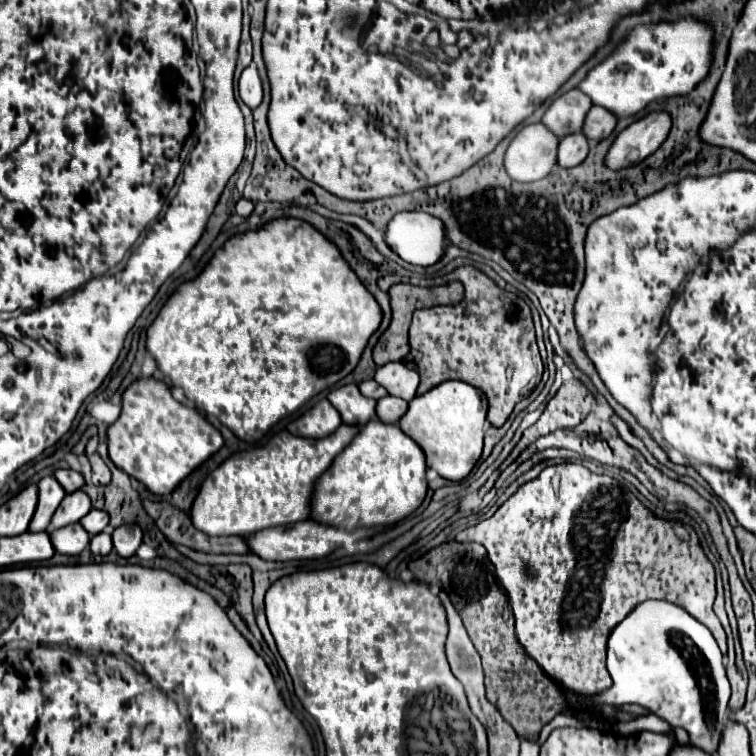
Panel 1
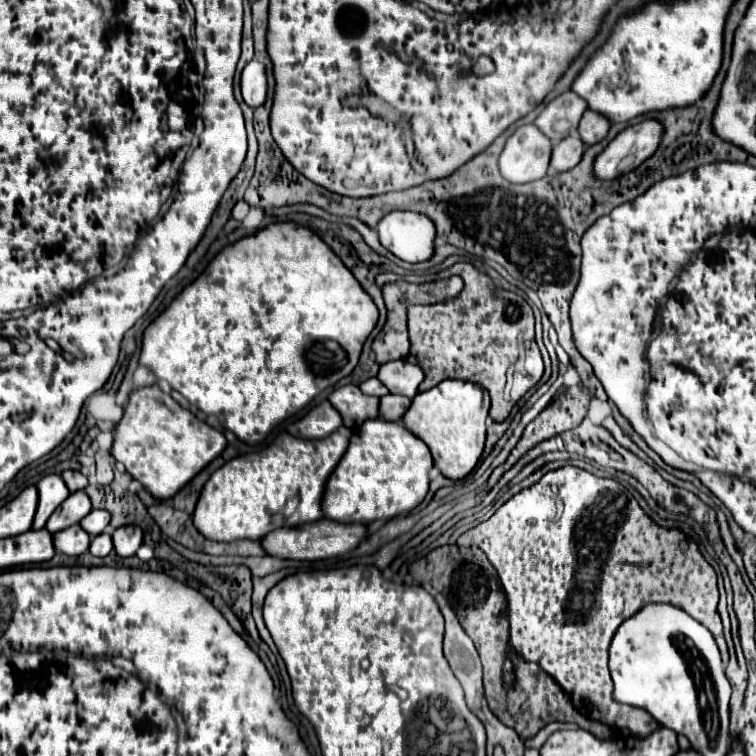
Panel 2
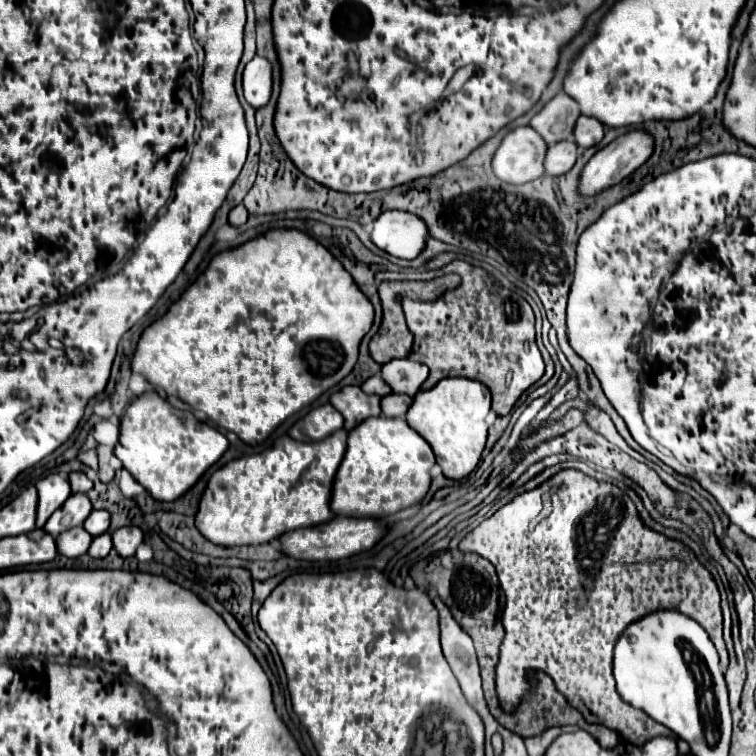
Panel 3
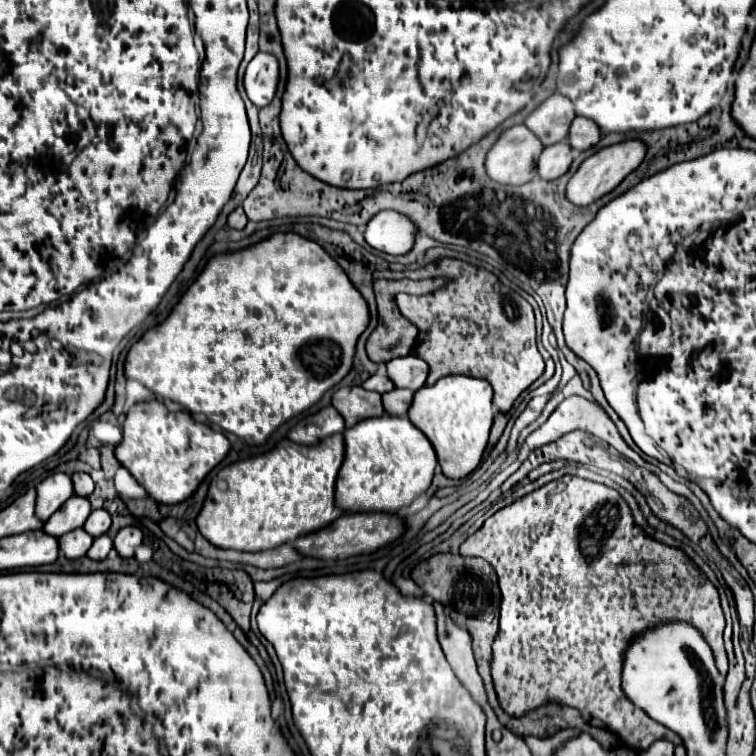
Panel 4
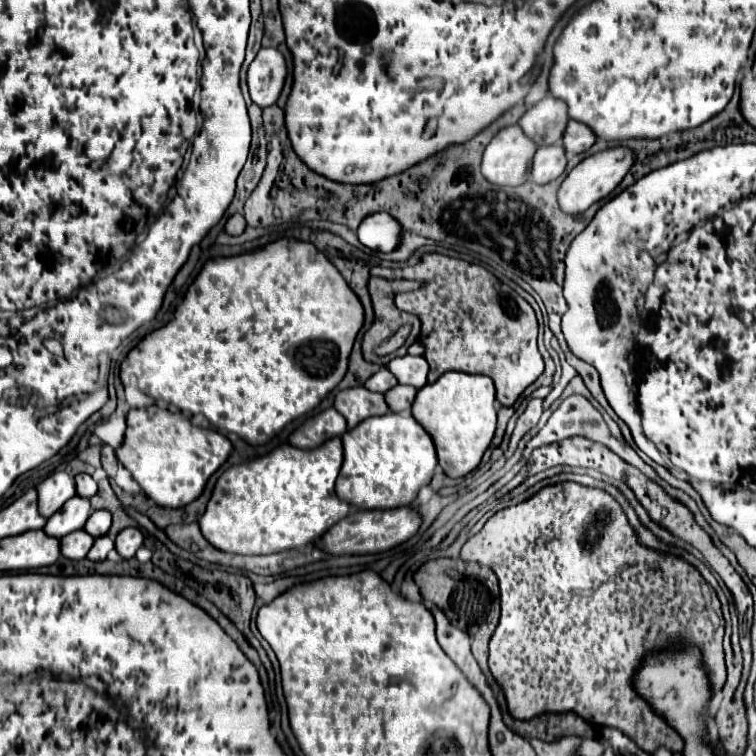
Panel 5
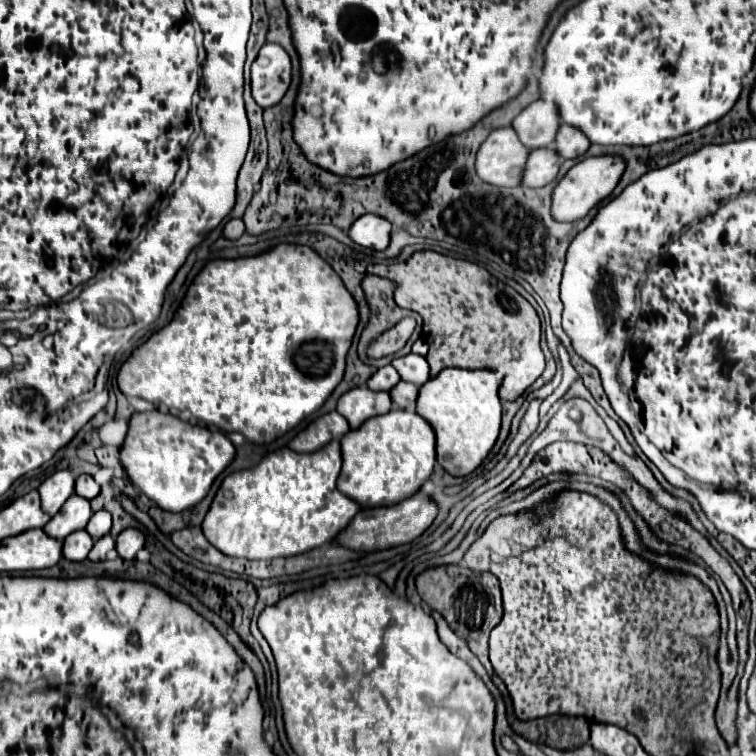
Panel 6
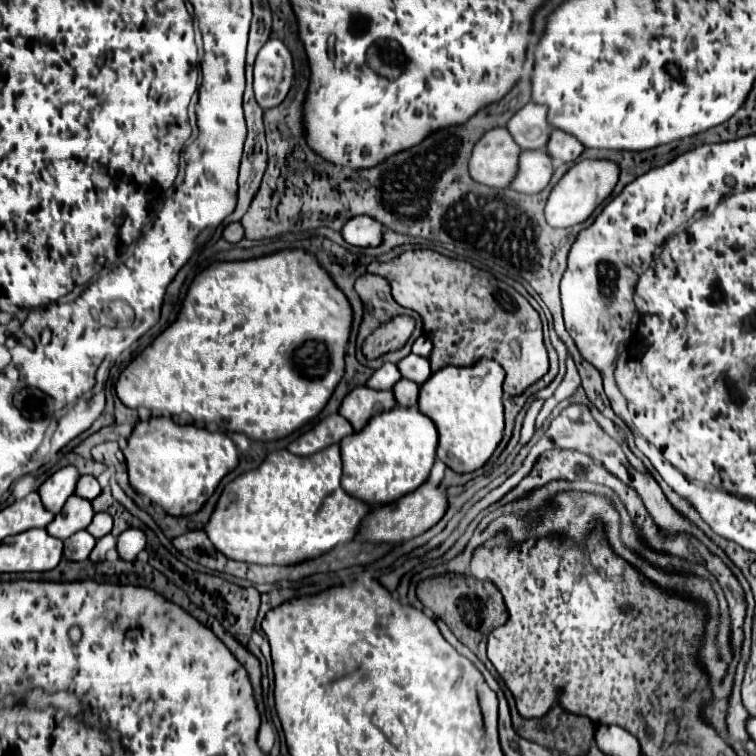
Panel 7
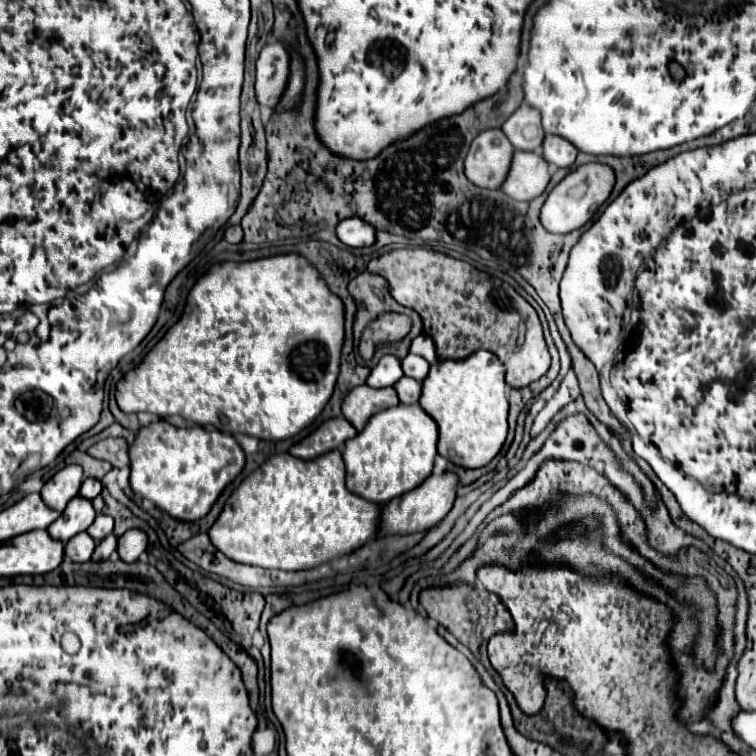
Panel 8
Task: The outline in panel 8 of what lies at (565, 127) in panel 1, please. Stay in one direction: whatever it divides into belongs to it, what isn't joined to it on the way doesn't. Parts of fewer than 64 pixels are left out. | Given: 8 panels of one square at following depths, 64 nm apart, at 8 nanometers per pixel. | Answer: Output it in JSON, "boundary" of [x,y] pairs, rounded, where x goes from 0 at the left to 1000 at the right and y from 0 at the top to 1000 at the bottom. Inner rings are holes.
{"boundary":[[[688,140],[667,164],[667,177],[683,198],[706,201],[714,198],[720,185],[720,172],[714,167],[714,151],[701,140]]]}

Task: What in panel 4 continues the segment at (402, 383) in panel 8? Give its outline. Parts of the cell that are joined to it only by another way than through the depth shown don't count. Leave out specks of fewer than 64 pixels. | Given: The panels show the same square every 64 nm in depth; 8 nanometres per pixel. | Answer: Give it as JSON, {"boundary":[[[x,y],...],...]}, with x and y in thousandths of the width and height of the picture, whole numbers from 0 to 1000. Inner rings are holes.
{"boundary":[[[521,513],[521,516],[511,519],[505,524],[511,548],[516,548],[516,550],[532,550],[532,548],[537,548],[540,540],[542,540],[542,534],[545,534],[545,526],[548,526],[548,519],[540,516],[540,513]]]}

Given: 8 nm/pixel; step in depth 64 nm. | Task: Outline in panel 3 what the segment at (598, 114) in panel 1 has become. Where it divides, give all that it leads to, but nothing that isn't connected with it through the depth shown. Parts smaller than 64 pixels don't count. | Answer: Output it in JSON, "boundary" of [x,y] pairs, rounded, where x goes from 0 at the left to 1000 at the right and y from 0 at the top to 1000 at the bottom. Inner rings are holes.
{"boundary":[[[767,153],[762,159],[762,167],[759,167],[759,188],[767,196],[788,193],[796,185],[796,180],[799,180],[799,167],[794,167],[794,161],[788,161],[786,156]]]}

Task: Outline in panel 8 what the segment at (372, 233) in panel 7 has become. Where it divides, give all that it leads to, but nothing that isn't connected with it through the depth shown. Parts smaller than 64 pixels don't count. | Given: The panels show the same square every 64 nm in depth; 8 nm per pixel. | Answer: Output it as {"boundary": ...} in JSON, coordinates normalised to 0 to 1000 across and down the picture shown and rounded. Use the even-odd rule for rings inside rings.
{"boundary":[[[460,288],[444,299],[444,312],[452,323],[476,328],[476,325],[492,325],[495,323],[495,304],[484,294],[476,294],[476,288]]]}

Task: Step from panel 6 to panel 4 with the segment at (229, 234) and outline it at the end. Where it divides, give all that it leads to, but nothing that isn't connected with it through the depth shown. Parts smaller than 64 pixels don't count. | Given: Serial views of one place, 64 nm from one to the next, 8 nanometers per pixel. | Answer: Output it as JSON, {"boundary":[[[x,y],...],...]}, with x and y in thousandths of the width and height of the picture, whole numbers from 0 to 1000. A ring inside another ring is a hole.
{"boundary":[[[312,275],[304,286],[302,286],[302,299],[307,302],[307,304],[323,304],[323,299],[325,299],[325,283],[323,283],[323,278],[320,275]]]}

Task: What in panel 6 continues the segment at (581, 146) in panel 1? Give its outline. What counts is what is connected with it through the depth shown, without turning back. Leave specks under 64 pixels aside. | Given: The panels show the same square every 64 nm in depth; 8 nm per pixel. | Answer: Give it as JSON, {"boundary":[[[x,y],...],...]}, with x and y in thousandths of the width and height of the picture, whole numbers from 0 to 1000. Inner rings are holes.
{"boundary":[[[730,196],[701,198],[688,246],[717,249],[735,235],[738,222],[741,222],[741,209],[738,209],[738,204],[733,204]]]}

